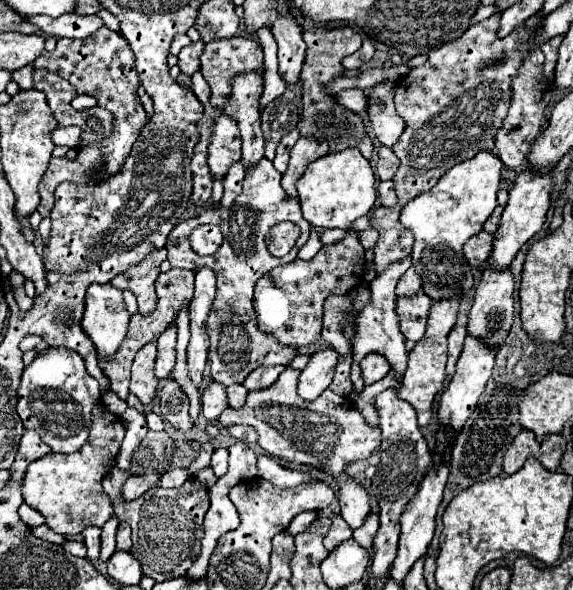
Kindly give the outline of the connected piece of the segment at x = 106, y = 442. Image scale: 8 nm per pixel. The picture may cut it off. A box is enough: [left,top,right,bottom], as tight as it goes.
[22,403,124,535]

